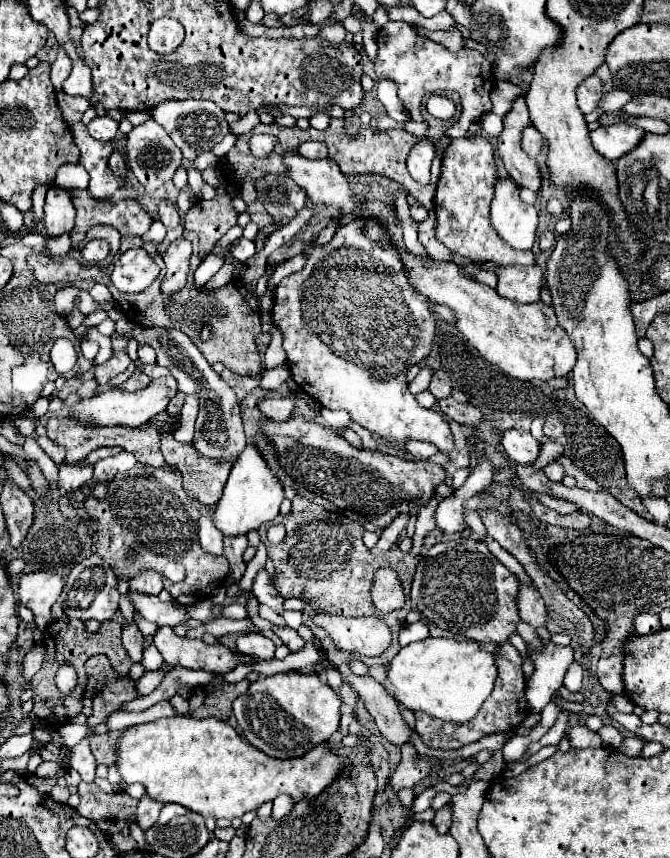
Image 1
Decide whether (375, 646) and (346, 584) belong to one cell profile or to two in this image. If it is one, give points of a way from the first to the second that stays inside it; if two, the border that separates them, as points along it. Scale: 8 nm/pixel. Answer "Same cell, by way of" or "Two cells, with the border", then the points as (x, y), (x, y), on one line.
Two cells, with the border (348, 653), (357, 657), (376, 657), (382, 655), (391, 645), (392, 633), (390, 632), (390, 627), (377, 615), (347, 617), (329, 613)

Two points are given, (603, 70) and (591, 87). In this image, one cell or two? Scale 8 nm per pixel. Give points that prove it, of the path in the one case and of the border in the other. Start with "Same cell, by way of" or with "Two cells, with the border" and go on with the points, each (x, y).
Two cells, with the border (594, 75), (602, 79), (602, 99)

